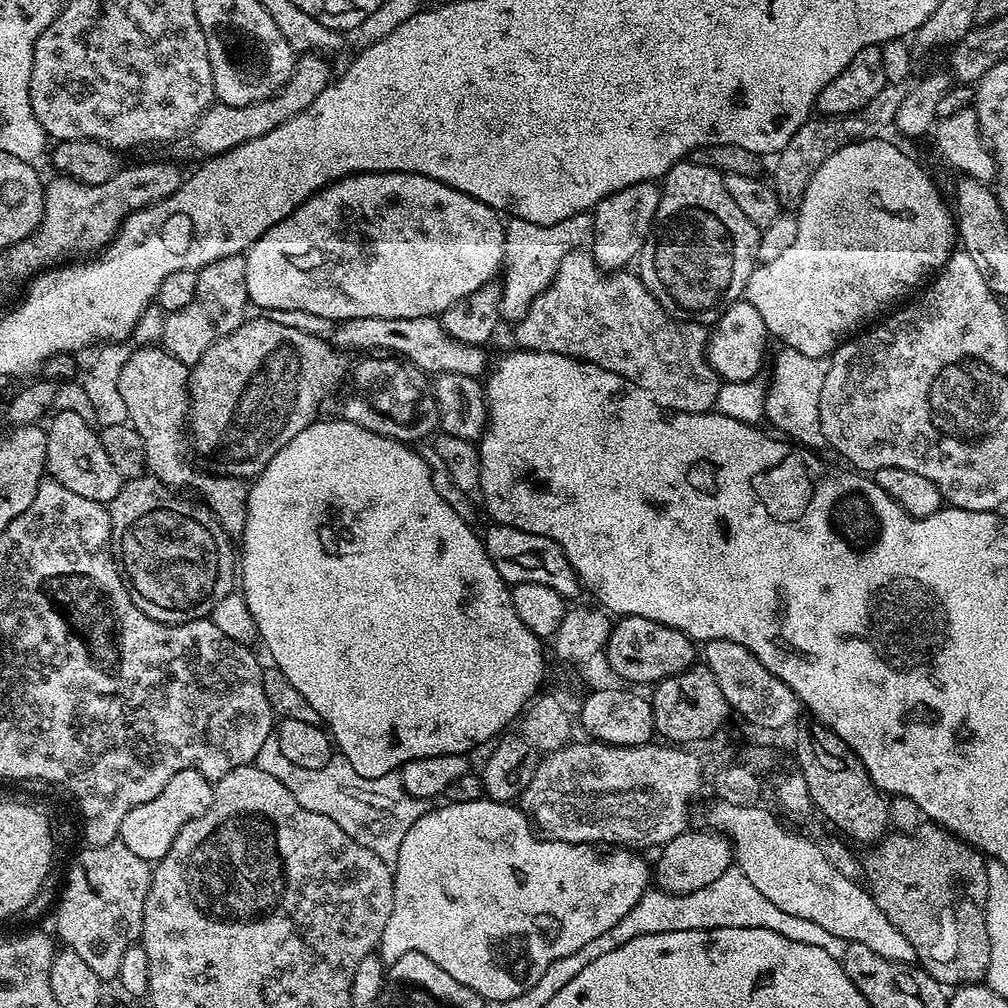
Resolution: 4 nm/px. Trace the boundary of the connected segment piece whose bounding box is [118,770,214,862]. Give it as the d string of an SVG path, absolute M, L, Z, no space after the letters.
M178 770L166 786L162 786L162 794L158 798L150 798L150 802L142 802L142 806L134 806L126 818L122 818L119 843L125 844L138 858L155 862L160 860L174 846L174 838L186 826L186 822L194 822L194 818L202 818L206 810L210 810L213 781L206 779L198 770Z

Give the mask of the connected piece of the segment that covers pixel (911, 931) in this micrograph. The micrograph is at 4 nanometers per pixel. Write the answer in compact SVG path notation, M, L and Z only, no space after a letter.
M935 822L921 823L920 829L911 834L893 831L891 834L885 835L879 843L869 847L865 852L868 853L865 854L864 858L862 856L862 876L865 881L868 879L866 881L866 887L871 892L872 897L878 902L878 910L882 910L882 914L886 914L886 918L890 918L890 922L894 922L894 926L898 926L898 930L902 930L902 934L906 934L906 939L909 940L910 946L914 946L919 967L925 973L928 971L940 984L959 986L961 984L981 983L985 979L988 967L990 966L990 938L987 937L986 918L983 916L987 900L984 896L978 897L977 900L974 892L978 890L980 892L985 889L985 877L983 876L986 869L985 857L977 852L971 844L965 844L959 836L952 835L947 828L942 828Z

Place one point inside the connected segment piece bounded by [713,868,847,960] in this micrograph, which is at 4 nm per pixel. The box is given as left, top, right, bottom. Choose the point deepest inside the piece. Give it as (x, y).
(744, 907)

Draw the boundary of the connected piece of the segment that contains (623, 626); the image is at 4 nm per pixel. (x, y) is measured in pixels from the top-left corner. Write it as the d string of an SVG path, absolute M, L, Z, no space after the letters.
M622 616L613 623L606 647L607 654L609 666L626 679L623 681L647 686L655 686L661 680L686 671L698 660L697 645L682 630L641 616Z

